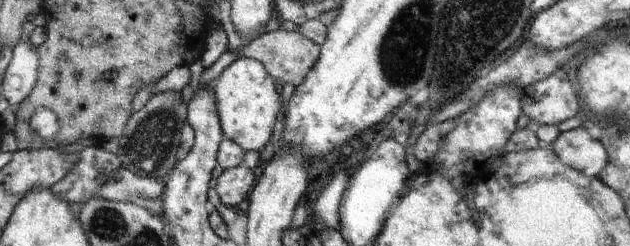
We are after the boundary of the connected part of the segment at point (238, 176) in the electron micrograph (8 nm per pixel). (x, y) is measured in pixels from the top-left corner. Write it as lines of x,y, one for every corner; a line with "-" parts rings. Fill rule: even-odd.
245,167
226,169
217,178
217,195
220,202
227,207
244,205
256,184
254,172

